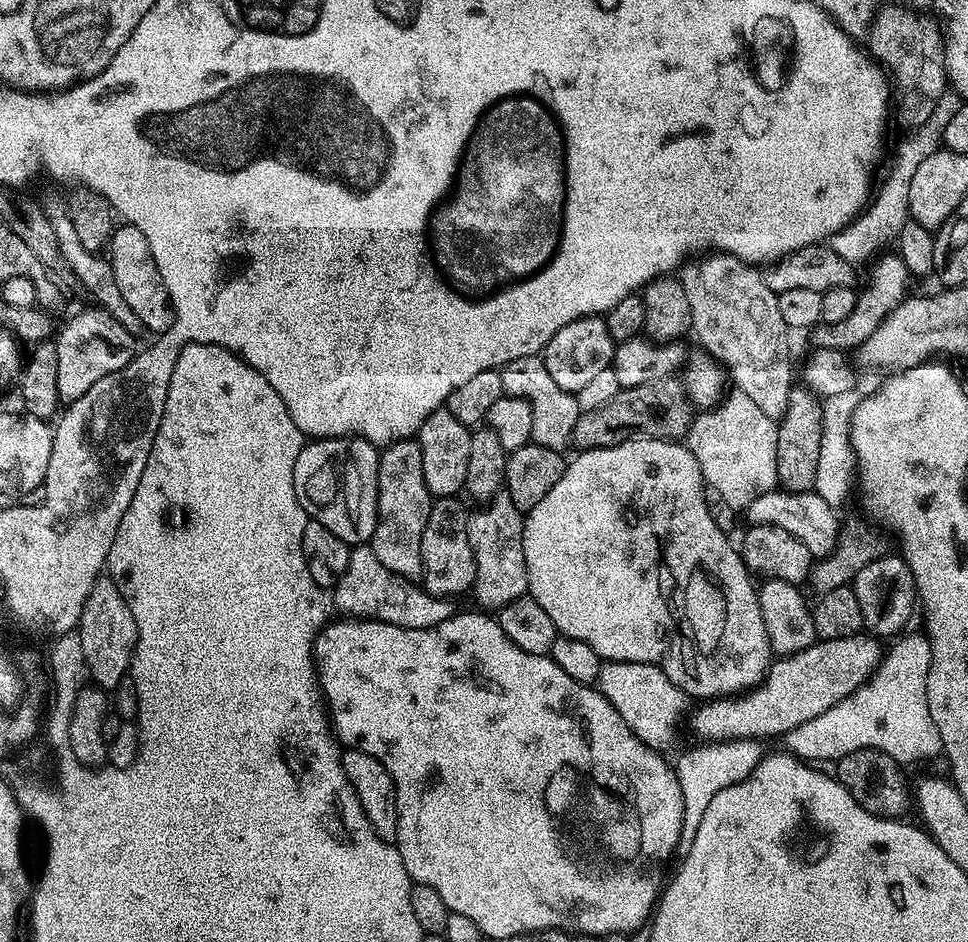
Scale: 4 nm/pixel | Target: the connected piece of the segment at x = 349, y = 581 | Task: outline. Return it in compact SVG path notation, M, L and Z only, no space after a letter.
M356 546L349 551L346 570L334 589L335 611L337 608L345 617L381 620L403 628L436 628L454 614L452 604L451 599L430 595L409 577L386 570L386 566L378 562L378 554L374 554L371 546Z

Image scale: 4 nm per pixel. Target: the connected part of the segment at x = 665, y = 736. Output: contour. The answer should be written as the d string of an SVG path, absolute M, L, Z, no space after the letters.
M621 660L601 663L598 691L622 714L622 718L639 740L661 754L667 753L667 748L676 740L676 731L679 730L680 719L684 716L686 697L677 684L666 678L659 664Z

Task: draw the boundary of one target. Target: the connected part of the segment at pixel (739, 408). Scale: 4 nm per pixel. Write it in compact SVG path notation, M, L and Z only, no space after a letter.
M737 390L721 406L703 411L693 419L686 447L702 470L705 485L717 492L719 500L734 509L746 510L756 498L777 487L777 427L777 421L766 418L746 394Z

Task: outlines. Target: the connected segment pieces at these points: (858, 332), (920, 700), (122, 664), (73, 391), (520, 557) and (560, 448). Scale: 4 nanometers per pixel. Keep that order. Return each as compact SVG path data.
M895 254L882 257L872 268L872 282L864 290L862 288L859 291L852 313L847 318L842 318L842 322L833 324L820 322L811 329L813 345L816 348L838 350L843 353L859 348L860 344L888 317L889 312L897 308L900 301L905 299L904 287L908 283L910 283L910 277L900 257Z
M901 635L895 641L897 644L883 653L876 673L854 695L830 706L826 714L818 714L818 718L810 718L810 722L802 722L802 726L790 730L786 734L787 751L805 762L835 762L846 754L854 754L854 750L877 748L902 766L939 757L942 738L930 718L926 698L926 678L932 661L930 646L921 637L919 640L908 635Z
M101 574L94 582L90 594L86 594L86 606L82 606L82 618L78 625L82 638L83 653L87 675L105 690L115 689L121 680L129 675L132 655L136 649L138 626L122 590L113 582L111 576Z
M99 306L84 308L77 316L72 316L64 324L64 329L55 333L58 350L58 394L61 401L71 402L82 398L94 382L106 378L106 374L120 372L138 351L137 337L122 322Z
M504 490L481 508L484 508L481 512L473 511L468 518L470 550L474 550L476 567L476 577L470 592L471 595L476 595L477 602L481 604L477 605L481 609L499 610L528 591L526 554L522 550L525 513L518 506L514 506Z
M539 355L518 358L499 369L499 374L507 395L520 396L530 404L531 417L534 420L531 443L546 446L555 452L564 452L572 444L574 422L578 422L582 411L582 405L576 401L579 399L573 393L562 390L562 386L558 386L554 378L550 378Z

